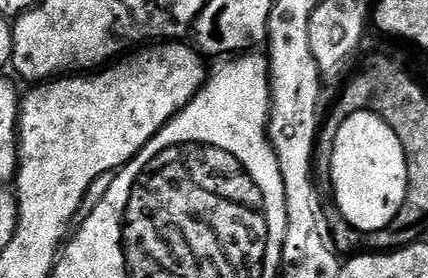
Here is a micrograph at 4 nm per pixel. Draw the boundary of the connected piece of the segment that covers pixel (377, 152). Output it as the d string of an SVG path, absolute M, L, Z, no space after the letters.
M359 110L357 114L349 114L348 119L338 128L336 139L332 141L332 190L336 193L336 206L340 214L356 230L364 234L372 234L375 230L384 230L395 223L400 214L402 204L406 200L408 191L408 165L406 156L402 152L402 144L386 124L386 120L373 114L371 110Z

